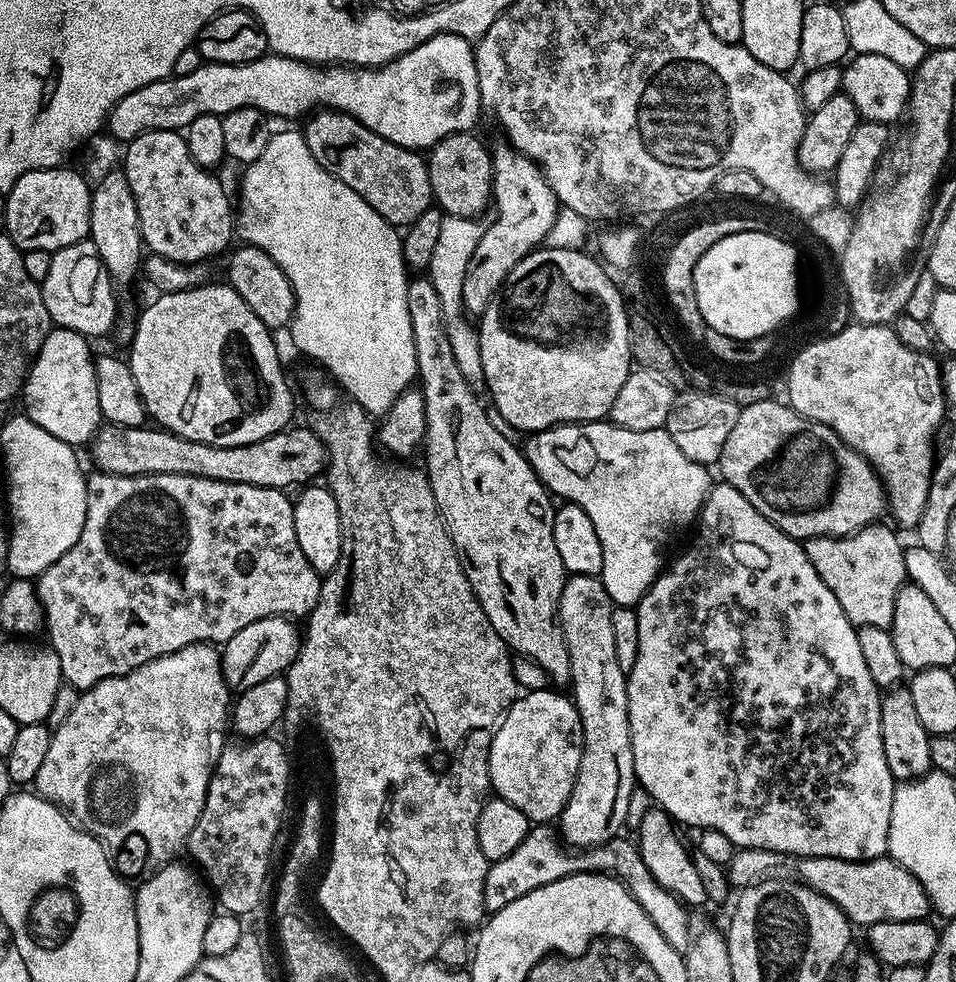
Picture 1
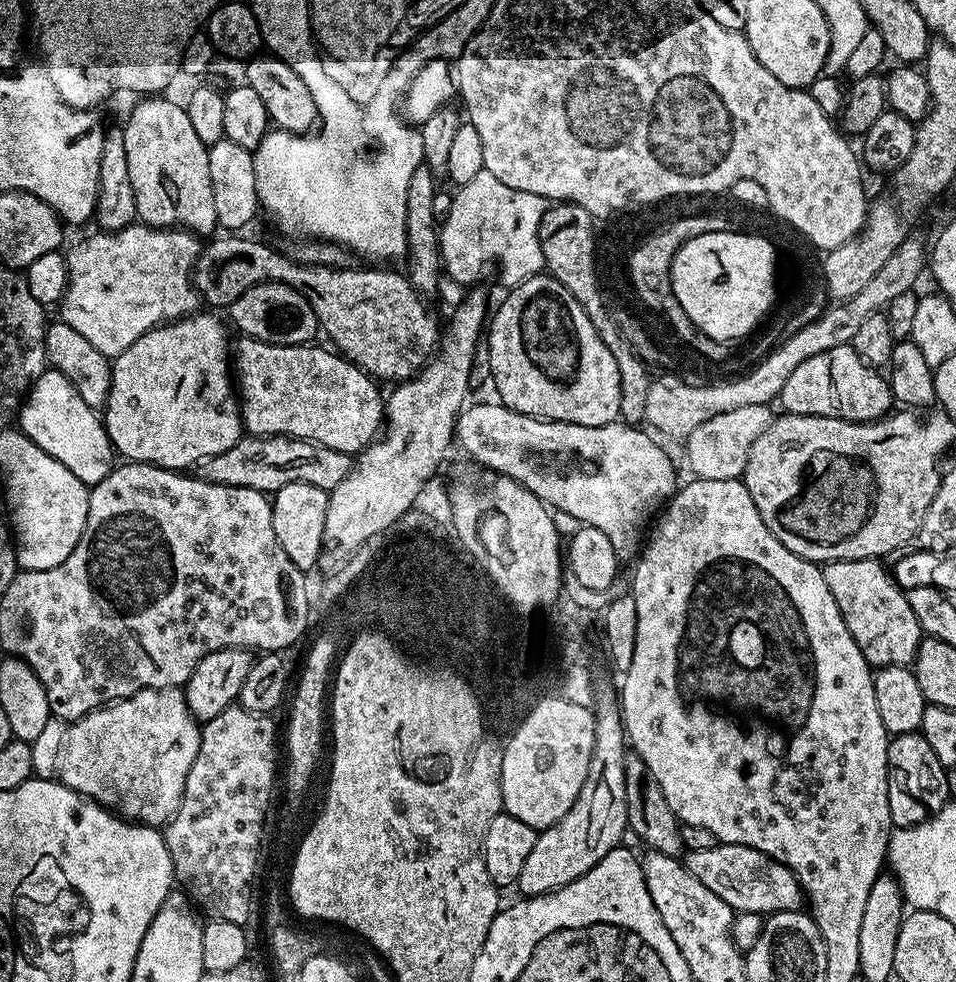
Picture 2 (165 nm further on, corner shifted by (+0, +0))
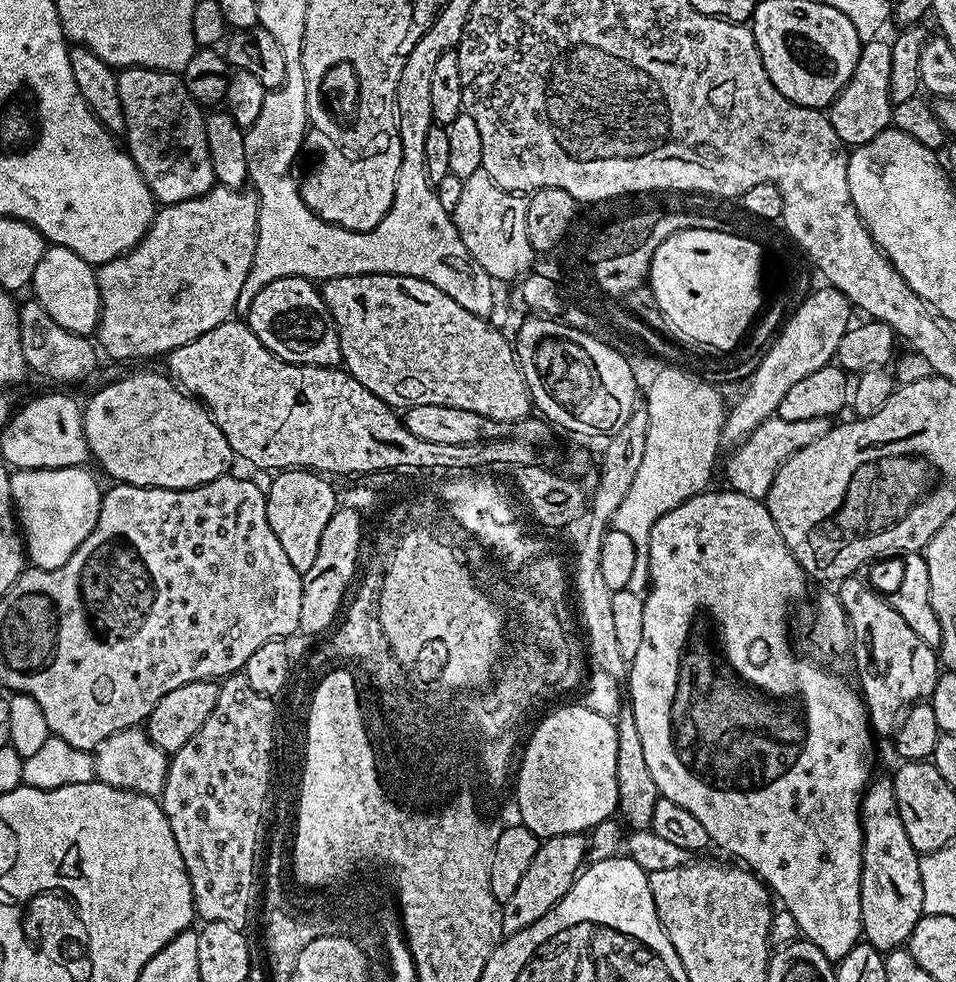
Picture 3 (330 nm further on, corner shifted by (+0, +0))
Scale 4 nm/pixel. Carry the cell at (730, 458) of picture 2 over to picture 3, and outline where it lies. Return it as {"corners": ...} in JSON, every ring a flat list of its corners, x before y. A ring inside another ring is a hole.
{"corners":[[780,415,771,416,750,438,735,445,732,457,728,460,724,472,728,475,727,487,733,492,741,492,755,500,764,500,770,486,778,474,778,470,789,460,794,453,810,446,822,434,826,434,830,427,829,417,806,418,805,420,783,420]]}

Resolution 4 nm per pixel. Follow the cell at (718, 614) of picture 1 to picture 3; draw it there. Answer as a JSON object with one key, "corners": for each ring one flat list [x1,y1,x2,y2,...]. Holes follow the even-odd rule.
{"corners":[[705,490,699,492,696,496,692,496,686,502,682,502,678,506,674,506,674,510,670,510,666,514,662,514,662,518,658,518,658,522,654,522,654,530,650,530,650,538,648,539,648,555,646,563,648,563,648,592,644,596,644,609,642,610,642,642,638,649,638,654,634,654,634,658,630,661,628,669,628,679,626,681,626,696,630,701,630,707,634,714,634,722,638,722,638,734,642,738,642,754,646,754,646,767,650,770,650,774,654,778,654,786,658,786,661,797,670,802,678,802,678,806,682,806,682,810,690,810,690,814,694,814,694,818,698,818,698,822,702,822,702,826,706,830,709,841,713,845,717,844,724,852,729,852,732,856,737,856,751,871,755,872,769,889,774,893,775,899,782,903,783,911,794,914,794,919,800,927,800,936,808,940,814,946,818,946,818,950,822,950,822,954,826,954,826,958,833,962,839,962,842,958,846,958,846,954,850,954,850,950,858,943,861,943,862,933,862,902,860,901,860,883,862,882,862,846,864,845,864,825,860,822,860,801,864,795,864,789,870,783,870,777,873,775,872,764,872,740,874,741,874,733,868,723,868,710,864,707,864,697,860,695,855,687,852,688,840,676,835,676,832,672,827,672,824,668,819,668,812,660,799,660,796,652,792,649,792,644,788,641,788,604,792,604,795,600,800,600,804,596,804,591,810,585,809,577,804,571,804,567,797,562,794,554,790,550,790,546,786,546,786,538,782,538,782,534,778,534,778,526,774,526,774,518,770,518,770,510,764,500,755,500,741,492,733,492,731,490,723,490,724,492,712,492,713,490]]}

